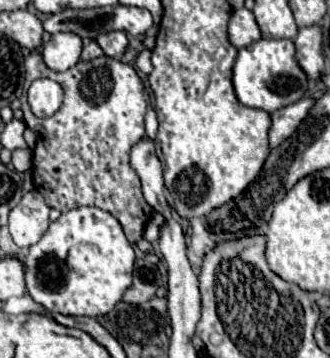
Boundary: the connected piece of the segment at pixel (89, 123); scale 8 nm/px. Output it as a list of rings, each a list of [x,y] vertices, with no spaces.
[[[30,53],[26,57],[26,83],[28,87],[34,79],[48,77],[62,85],[64,89],[64,103],[56,115],[40,119],[30,111],[30,105],[26,101],[26,95],[20,97],[22,111],[26,125],[36,133],[36,147],[34,147],[34,187],[42,193],[48,207],[58,209],[60,213],[66,213],[70,209],[82,207],[82,205],[96,205],[108,213],[112,213],[124,227],[124,233],[130,243],[138,243],[144,235],[144,225],[152,217],[152,207],[144,201],[142,185],[136,175],[136,171],[130,165],[130,149],[138,141],[146,137],[144,133],[144,115],[148,109],[146,97],[144,97],[144,85],[134,71],[132,65],[126,65],[118,59],[110,59],[106,55],[94,59],[94,61],[78,61],[74,67],[70,67],[64,73],[56,73],[48,69],[38,53]]]

